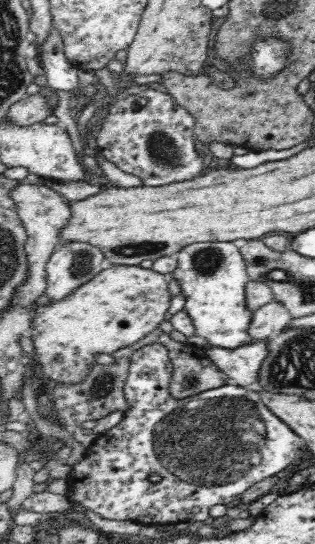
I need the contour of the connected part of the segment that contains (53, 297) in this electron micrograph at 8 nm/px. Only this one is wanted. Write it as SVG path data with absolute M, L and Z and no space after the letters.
M88 243L57 246L47 263L44 295L50 303L57 303L91 281L105 266L101 250Z

